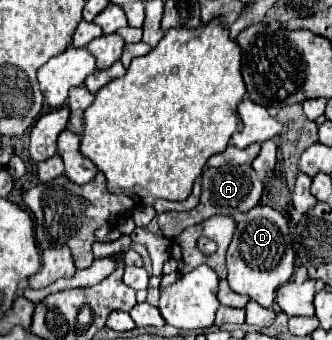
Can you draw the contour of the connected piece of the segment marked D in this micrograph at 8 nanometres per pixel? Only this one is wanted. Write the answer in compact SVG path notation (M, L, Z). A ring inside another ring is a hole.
M257 205L245 213L241 223L237 223L233 241L227 249L227 283L235 293L255 299L261 307L271 307L275 301L275 291L293 275L293 261L295 251L287 219L267 205Z

